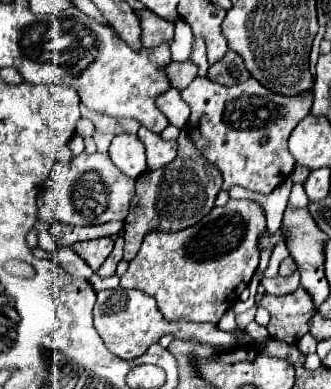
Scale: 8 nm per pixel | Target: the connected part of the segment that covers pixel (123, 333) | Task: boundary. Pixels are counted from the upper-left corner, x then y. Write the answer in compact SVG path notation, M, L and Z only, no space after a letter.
M104 289L96 293L96 305L94 305L94 327L100 333L104 345L118 357L122 359L134 359L142 355L150 345L158 343L162 335L172 335L174 339L184 339L184 341L200 341L204 345L210 345L214 349L230 349L238 343L236 331L222 331L218 329L216 323L190 323L186 319L180 321L168 321L158 305L156 299L150 295L138 291L138 289Z

